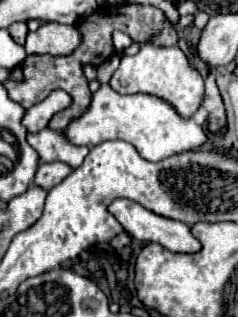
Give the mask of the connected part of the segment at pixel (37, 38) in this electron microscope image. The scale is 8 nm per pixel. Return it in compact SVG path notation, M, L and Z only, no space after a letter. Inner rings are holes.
M45 23L27 35L25 49L29 55L69 55L81 43L75 25Z

